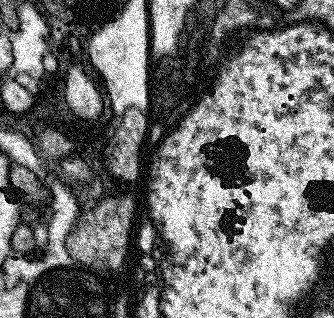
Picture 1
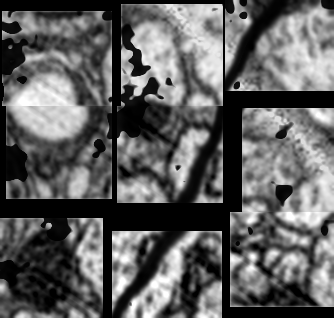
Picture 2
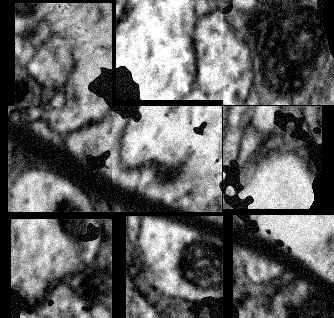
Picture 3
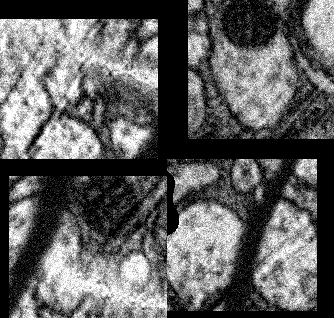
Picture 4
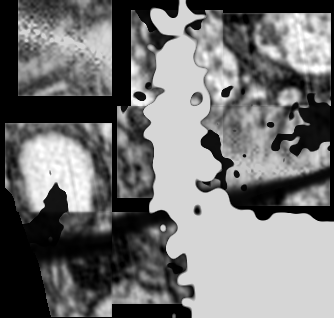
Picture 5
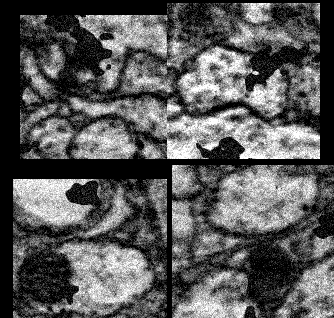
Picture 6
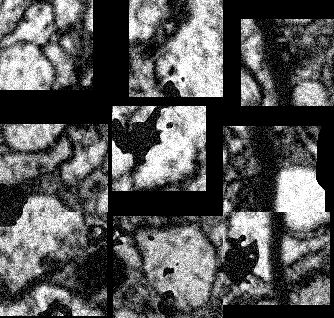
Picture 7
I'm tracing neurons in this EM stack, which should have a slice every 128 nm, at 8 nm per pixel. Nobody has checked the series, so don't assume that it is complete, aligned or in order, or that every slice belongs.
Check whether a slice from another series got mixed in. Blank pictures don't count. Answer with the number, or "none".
1

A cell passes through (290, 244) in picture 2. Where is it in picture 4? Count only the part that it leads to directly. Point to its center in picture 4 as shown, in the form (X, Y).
(84, 111)

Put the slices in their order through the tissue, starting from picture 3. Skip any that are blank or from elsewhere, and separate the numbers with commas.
3, 5, 2, 4, 6, 7

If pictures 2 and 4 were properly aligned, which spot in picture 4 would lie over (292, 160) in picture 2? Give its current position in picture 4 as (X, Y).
(257, 169)

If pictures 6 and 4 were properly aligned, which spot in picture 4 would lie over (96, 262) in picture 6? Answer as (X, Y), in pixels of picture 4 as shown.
(270, 76)

